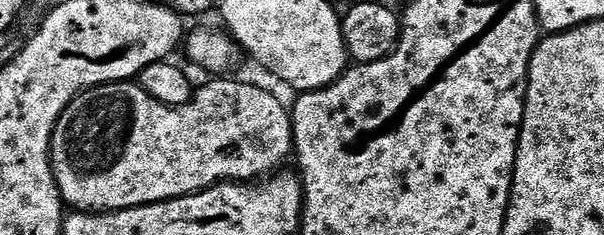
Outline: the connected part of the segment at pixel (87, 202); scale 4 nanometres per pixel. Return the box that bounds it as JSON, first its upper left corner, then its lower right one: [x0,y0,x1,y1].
[49,78,293,212]

